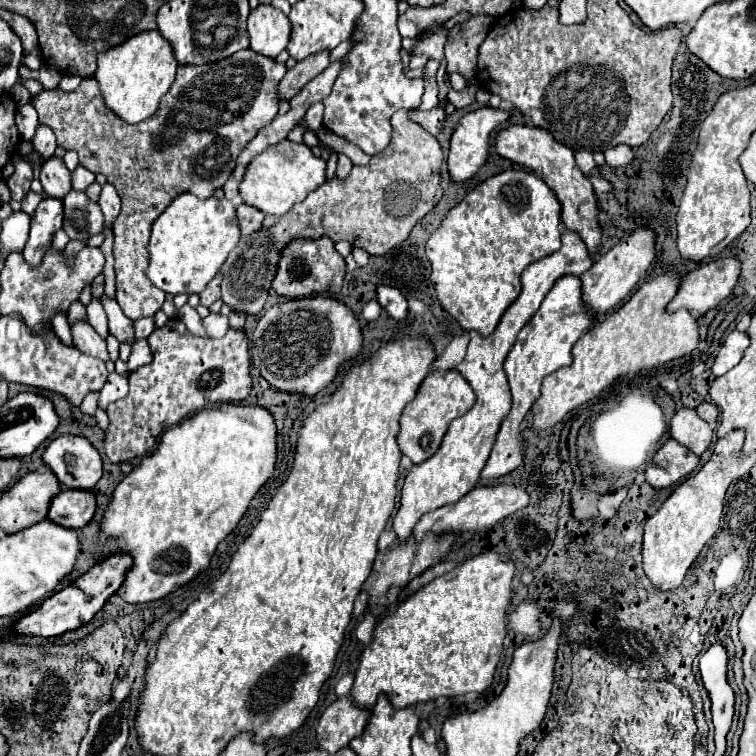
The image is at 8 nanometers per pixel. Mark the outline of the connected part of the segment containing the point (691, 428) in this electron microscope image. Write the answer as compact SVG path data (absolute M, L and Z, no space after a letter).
M680 408L670 420L670 436L700 456L710 446L712 428L692 408Z

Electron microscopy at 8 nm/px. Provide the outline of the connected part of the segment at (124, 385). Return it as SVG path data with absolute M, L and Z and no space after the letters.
M110 374L100 396L98 396L98 408L106 410L108 404L124 398L128 394L128 374L120 376L120 374Z

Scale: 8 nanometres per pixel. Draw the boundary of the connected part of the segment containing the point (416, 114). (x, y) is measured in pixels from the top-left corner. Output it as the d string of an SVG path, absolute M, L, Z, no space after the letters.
M436 106L436 108L432 110L412 110L412 112L410 112L410 120L412 120L412 122L418 122L426 132L430 132L430 134L434 134L434 136L442 130L442 122L444 122L445 116L445 108L440 108L440 106Z

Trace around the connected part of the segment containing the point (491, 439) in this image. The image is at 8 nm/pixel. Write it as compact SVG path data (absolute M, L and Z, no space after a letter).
M564 230L562 248L558 252L530 264L522 272L522 292L520 292L518 300L506 310L506 314L502 316L496 330L488 338L480 336L478 332L470 332L468 352L464 356L464 360L458 364L458 372L472 386L472 390L476 394L476 404L462 418L456 418L450 424L440 450L426 462L412 466L410 472L406 474L404 486L402 486L400 508L392 522L392 530L398 540L406 540L412 534L412 530L422 514L436 510L440 506L458 502L462 496L466 496L476 486L480 472L492 452L492 444L496 442L496 432L498 432L504 416L508 416L508 412L510 412L512 396L508 392L508 380L506 380L504 368L502 368L508 350L514 346L514 340L516 340L520 328L538 310L540 302L544 300L546 292L550 292L552 284L564 274L580 276L590 266L592 266L592 258L588 256L584 240L576 232Z

